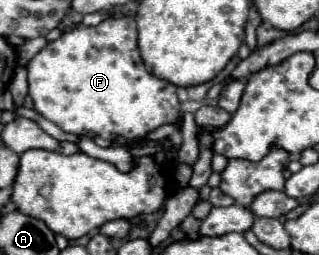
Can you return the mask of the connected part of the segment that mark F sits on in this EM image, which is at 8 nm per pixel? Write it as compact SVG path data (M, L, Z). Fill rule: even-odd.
M132 16L106 18L98 26L78 26L70 32L64 32L58 40L48 42L26 66L28 70L28 88L34 108L44 118L58 124L64 132L72 134L90 134L114 140L122 136L124 140L136 140L146 136L164 124L176 124L180 118L180 100L176 96L176 86L164 82L144 68L136 46L136 20Z

